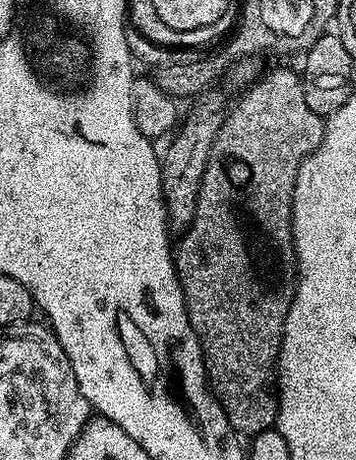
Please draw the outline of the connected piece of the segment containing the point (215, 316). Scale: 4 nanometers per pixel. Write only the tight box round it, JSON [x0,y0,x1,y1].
[174,67,325,437]

